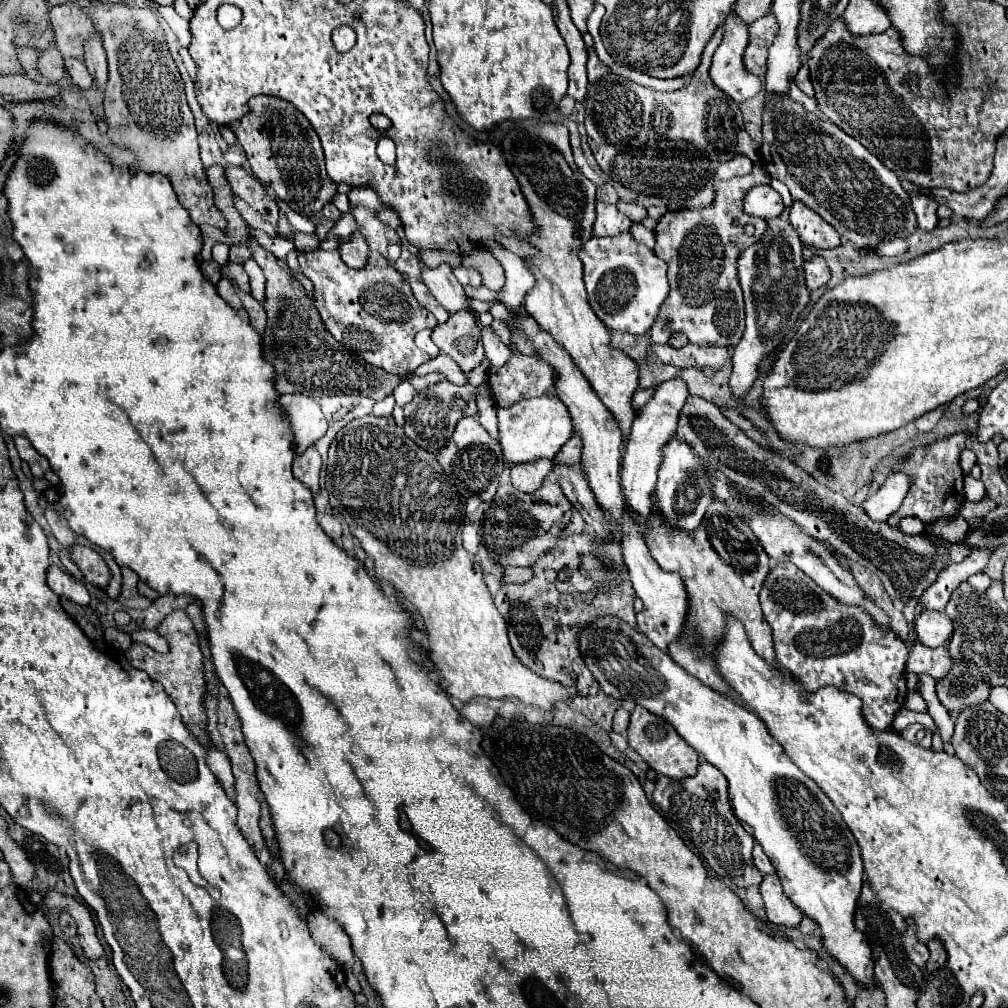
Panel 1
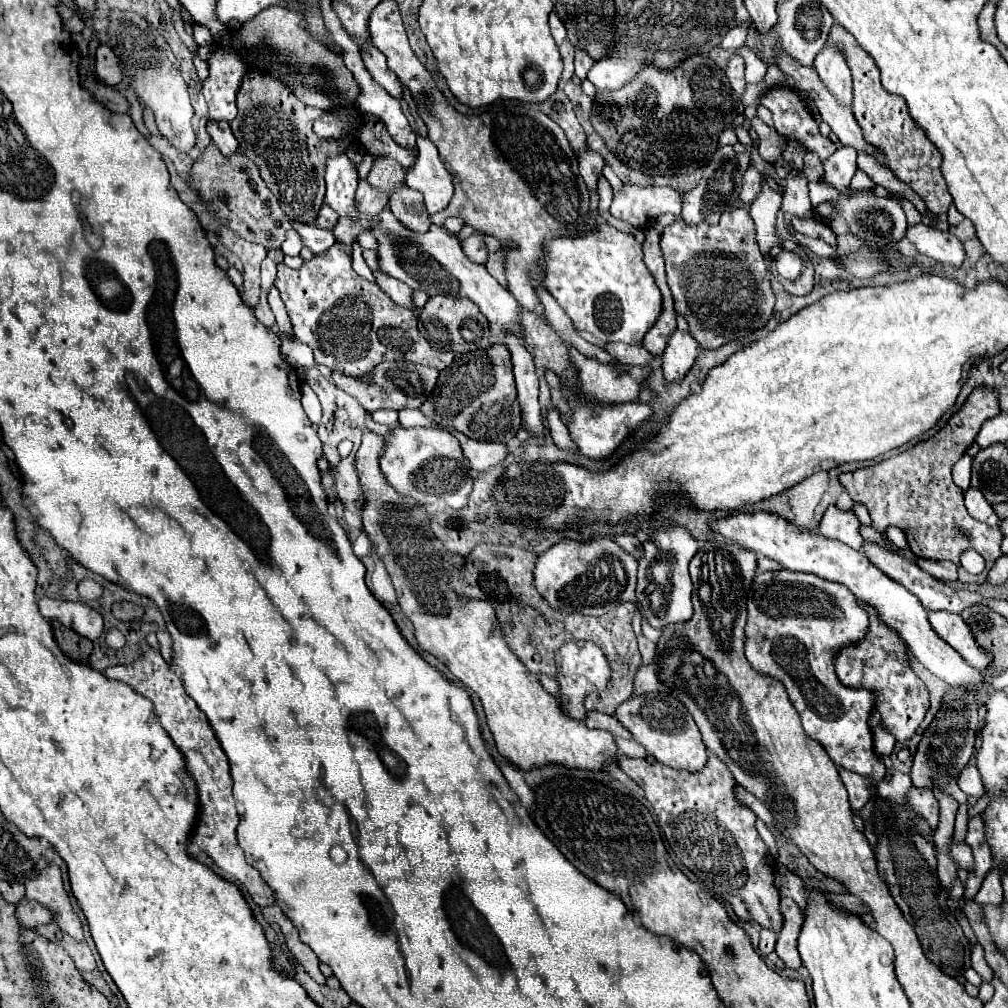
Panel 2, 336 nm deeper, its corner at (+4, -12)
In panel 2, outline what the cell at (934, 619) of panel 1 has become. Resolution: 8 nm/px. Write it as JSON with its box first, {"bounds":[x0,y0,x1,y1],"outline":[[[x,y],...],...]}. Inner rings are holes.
{"bounds":[929,611,993,673],"outline":[[[931,611],[929,623],[937,631],[937,635],[943,637],[943,641],[949,641],[949,645],[957,649],[969,665],[973,665],[975,669],[981,669],[981,673],[993,663],[991,653],[983,651],[981,645],[977,645],[969,625],[961,615],[955,615],[949,611]]]}

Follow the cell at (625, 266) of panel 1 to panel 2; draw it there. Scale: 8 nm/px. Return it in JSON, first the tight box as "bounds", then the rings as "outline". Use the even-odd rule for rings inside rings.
{"bounds":[537,225,663,345],"outline":[[[599,225],[595,231],[579,237],[555,237],[553,241],[545,241],[545,249],[537,261],[537,269],[543,273],[543,287],[571,317],[575,329],[589,331],[603,343],[623,341],[639,345],[649,327],[661,315],[663,297],[659,287],[655,285],[653,275],[643,263],[641,245],[635,241],[633,235],[621,233],[611,225]]]}

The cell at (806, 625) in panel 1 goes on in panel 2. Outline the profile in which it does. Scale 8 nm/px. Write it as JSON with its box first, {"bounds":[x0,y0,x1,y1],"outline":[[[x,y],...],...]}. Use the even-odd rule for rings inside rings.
{"bounds":[745,569,885,785],"outline":[[[789,569],[759,573],[747,593],[745,653],[759,673],[781,681],[797,709],[805,733],[819,741],[839,767],[865,775],[877,785],[885,777],[885,765],[873,751],[869,713],[875,697],[867,689],[851,689],[839,683],[833,657],[841,645],[857,643],[867,633],[867,613],[845,585],[825,581],[811,573]]]}

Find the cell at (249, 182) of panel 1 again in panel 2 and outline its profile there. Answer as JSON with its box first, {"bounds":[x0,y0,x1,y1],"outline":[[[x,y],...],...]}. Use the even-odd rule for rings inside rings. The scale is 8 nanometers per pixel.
{"bounds":[189,145,291,249],"outline":[[[215,145],[205,147],[201,159],[193,161],[189,171],[191,185],[199,191],[201,199],[219,217],[221,225],[235,231],[245,241],[263,245],[265,249],[279,249],[285,241],[285,233],[291,227],[291,219],[279,207],[273,193],[267,189],[259,175],[259,169],[245,153],[233,153],[233,157],[221,155]]]}

